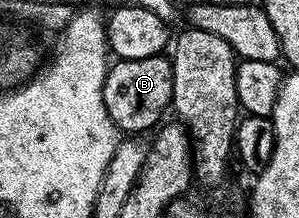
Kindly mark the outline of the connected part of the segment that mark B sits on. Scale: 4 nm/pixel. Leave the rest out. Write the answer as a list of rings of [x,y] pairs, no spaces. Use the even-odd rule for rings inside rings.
[[[161,53],[141,59],[116,59],[108,68],[108,76],[104,78],[102,97],[106,113],[110,113],[110,121],[114,121],[122,133],[136,137],[139,131],[151,132],[165,118],[164,110],[167,112],[172,102],[171,58]]]

